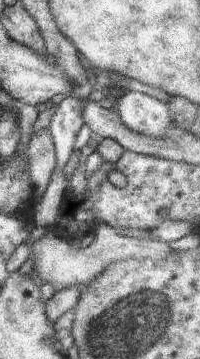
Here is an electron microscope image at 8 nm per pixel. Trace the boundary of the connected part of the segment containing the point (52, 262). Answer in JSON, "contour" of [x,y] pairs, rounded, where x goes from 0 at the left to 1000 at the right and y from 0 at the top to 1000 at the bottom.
{"contour":[[[510,618],[480,630],[475,660],[430,691],[370,691],[350,685],[335,660],[275,655],[265,646],[225,652],[160,680],[150,708],[170,710],[165,747],[190,758],[215,786],[250,786],[285,808],[380,797],[400,791],[415,805],[490,769],[510,763],[550,735],[600,730],[600,724],[820,724],[840,708],[860,708],[865,694],[835,674],[790,674],[740,663],[635,660],[595,652],[575,635]]]}

